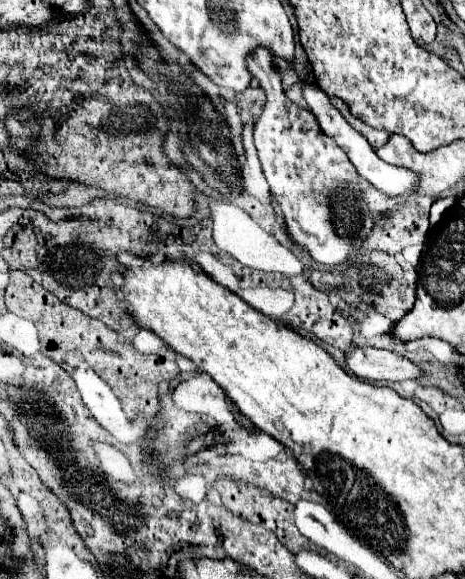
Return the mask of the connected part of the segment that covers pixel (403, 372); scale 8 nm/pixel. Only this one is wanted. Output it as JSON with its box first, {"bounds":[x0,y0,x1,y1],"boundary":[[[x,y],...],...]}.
{"bounds":[345,348,421,380],"boundary":[[[351,348],[345,354],[347,368],[367,380],[413,380],[421,374],[421,370],[407,360],[405,356],[389,350],[377,350],[377,348]]]}

